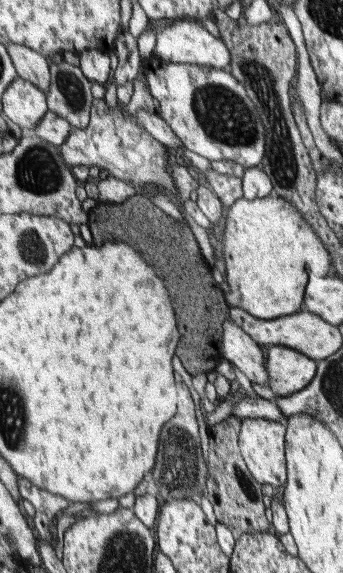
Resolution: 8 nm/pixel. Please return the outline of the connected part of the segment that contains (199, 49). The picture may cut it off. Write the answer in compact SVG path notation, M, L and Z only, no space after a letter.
M181 18L181 20L175 20L173 24L163 26L161 30L155 28L153 32L155 32L153 54L161 62L167 62L167 64L199 64L199 66L213 66L219 70L227 70L227 66L231 64L231 54L229 54L227 46L223 44L223 40L213 38L197 22L189 22L187 18Z

